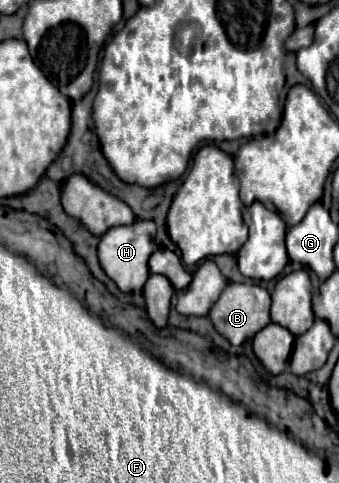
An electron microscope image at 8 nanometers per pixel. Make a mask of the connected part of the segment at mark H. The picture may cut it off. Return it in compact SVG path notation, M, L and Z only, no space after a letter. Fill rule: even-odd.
M136 220L130 226L120 226L120 228L110 228L98 244L98 258L102 270L116 282L116 286L122 292L142 292L150 270L148 270L148 258L156 250L154 244L156 236L156 224L148 220Z

